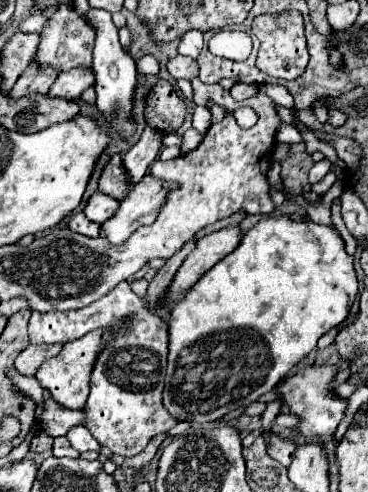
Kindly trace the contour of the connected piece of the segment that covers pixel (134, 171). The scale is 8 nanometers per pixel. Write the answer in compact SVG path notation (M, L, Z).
M146 124L138 144L130 148L130 152L124 154L124 168L128 170L128 176L132 182L138 182L144 178L146 168L156 160L160 148L162 148L162 138L166 132L154 130L150 124Z

